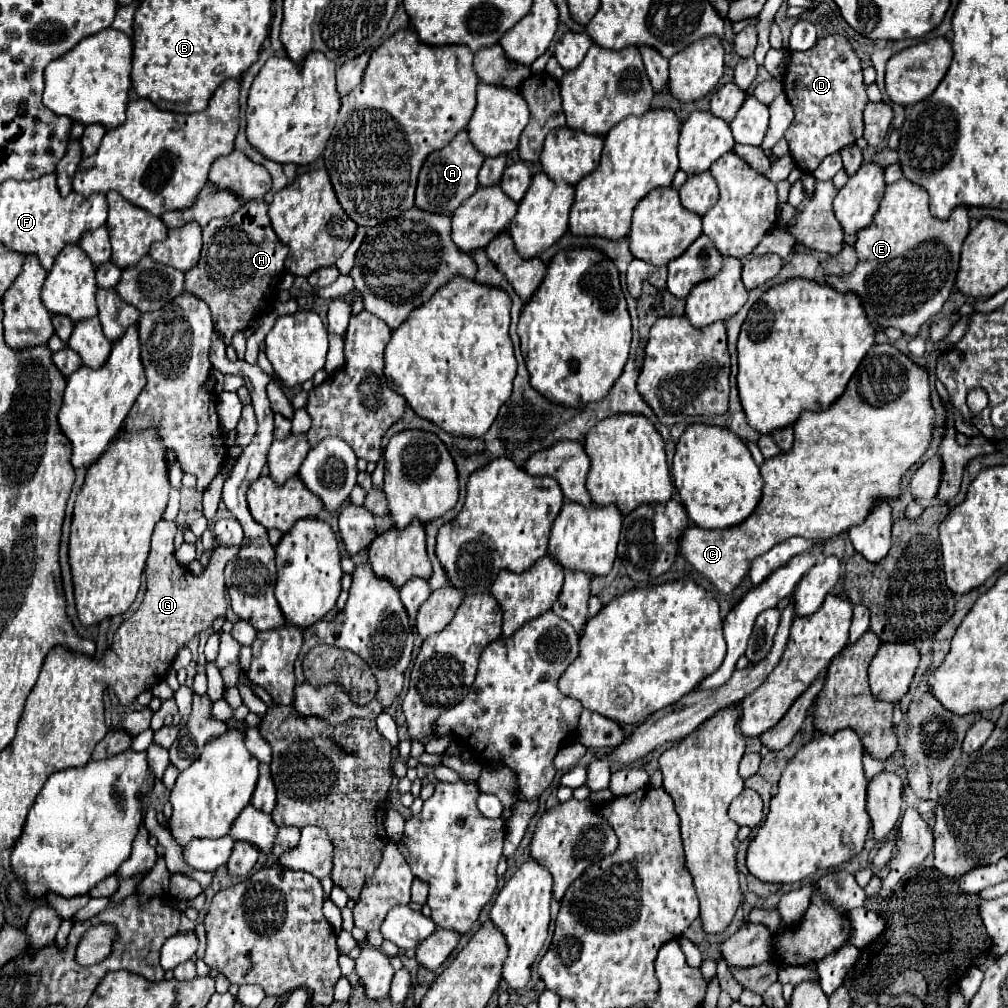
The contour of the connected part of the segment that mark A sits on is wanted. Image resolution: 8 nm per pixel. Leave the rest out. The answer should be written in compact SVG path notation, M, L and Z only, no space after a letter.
M466 129L460 131L454 137L454 141L450 141L450 145L426 157L420 169L418 185L416 185L416 207L428 213L442 213L442 215L454 213L458 205L462 205L462 201L466 201L478 189L476 177L478 177L482 163L484 163L484 157L470 141L468 131Z

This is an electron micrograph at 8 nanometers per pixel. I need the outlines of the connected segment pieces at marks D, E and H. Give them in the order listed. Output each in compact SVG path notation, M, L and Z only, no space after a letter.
M842 35L822 37L802 53L790 53L790 63L782 75L784 93L794 107L794 123L786 131L786 141L796 165L812 173L826 155L856 143L864 135L862 113L868 105L862 81L860 59L850 41Z
M898 179L886 187L872 225L858 233L854 244L858 253L856 269L848 275L828 277L826 283L842 293L858 293L874 327L896 327L914 337L950 297L956 283L960 249L968 231L970 217L966 207L956 207L952 215L942 221L930 213L926 189L916 187L912 181Z
M246 201L232 217L214 219L204 227L204 247L194 269L186 271L186 291L208 303L214 329L226 343L240 329L246 329L254 317L264 313L276 291L276 283L284 273L284 259L290 249L278 241L268 217L266 201Z

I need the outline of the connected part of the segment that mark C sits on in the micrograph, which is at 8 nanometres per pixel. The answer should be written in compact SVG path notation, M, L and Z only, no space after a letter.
M882 343L882 345L874 345L866 357L862 359L860 367L856 369L854 377L848 381L848 387L846 391L838 397L838 401L834 401L834 405L830 405L826 411L818 411L818 413L802 413L802 417L798 417L798 421L794 423L794 445L790 451L786 453L780 453L778 457L772 457L772 459L766 459L760 467L760 473L762 473L762 479L764 479L764 493L762 493L762 499L758 503L758 507L754 509L754 513L744 519L740 525L732 525L732 527L726 527L726 529L702 529L698 525L690 525L686 527L686 531L682 533L680 537L680 555L704 577L708 577L712 581L712 585L720 591L720 593L732 593L736 589L736 585L744 579L744 575L748 573L750 569L750 563L758 557L758 555L764 555L766 551L770 551L776 543L782 543L794 535L800 535L804 539L810 539L810 541L818 541L818 539L830 539L830 537L836 537L838 533L850 529L852 525L858 525L858 521L862 521L862 517L866 517L866 513L870 511L872 507L872 501L874 499L892 499L898 495L898 489L900 489L900 481L904 477L904 473L920 461L920 457L924 455L924 451L928 449L928 443L930 443L930 437L932 437L932 423L934 423L934 409L930 405L930 385L928 385L928 373L926 369L918 367L916 363L912 363L912 359L904 353L900 353L896 347L892 347L890 343Z

